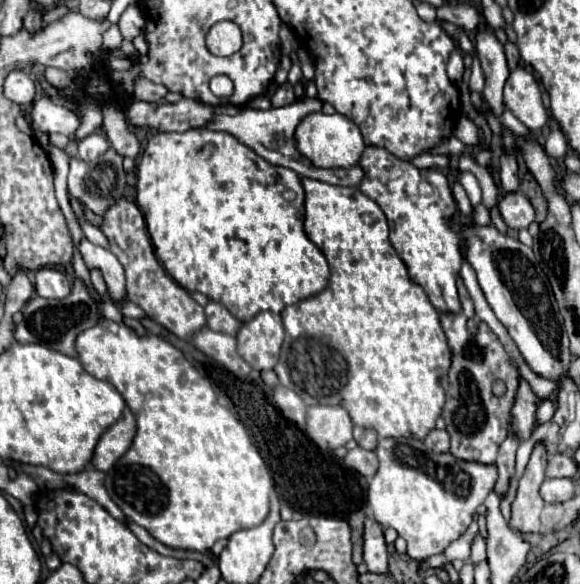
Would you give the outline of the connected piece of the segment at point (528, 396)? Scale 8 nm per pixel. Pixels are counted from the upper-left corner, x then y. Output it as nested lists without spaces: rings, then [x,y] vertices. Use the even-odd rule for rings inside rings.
[[[520,378],[520,386],[518,386],[518,394],[512,406],[512,420],[510,420],[510,430],[516,432],[522,440],[530,438],[530,434],[534,432],[534,412],[538,408],[542,400],[530,390],[528,382],[524,378]]]

